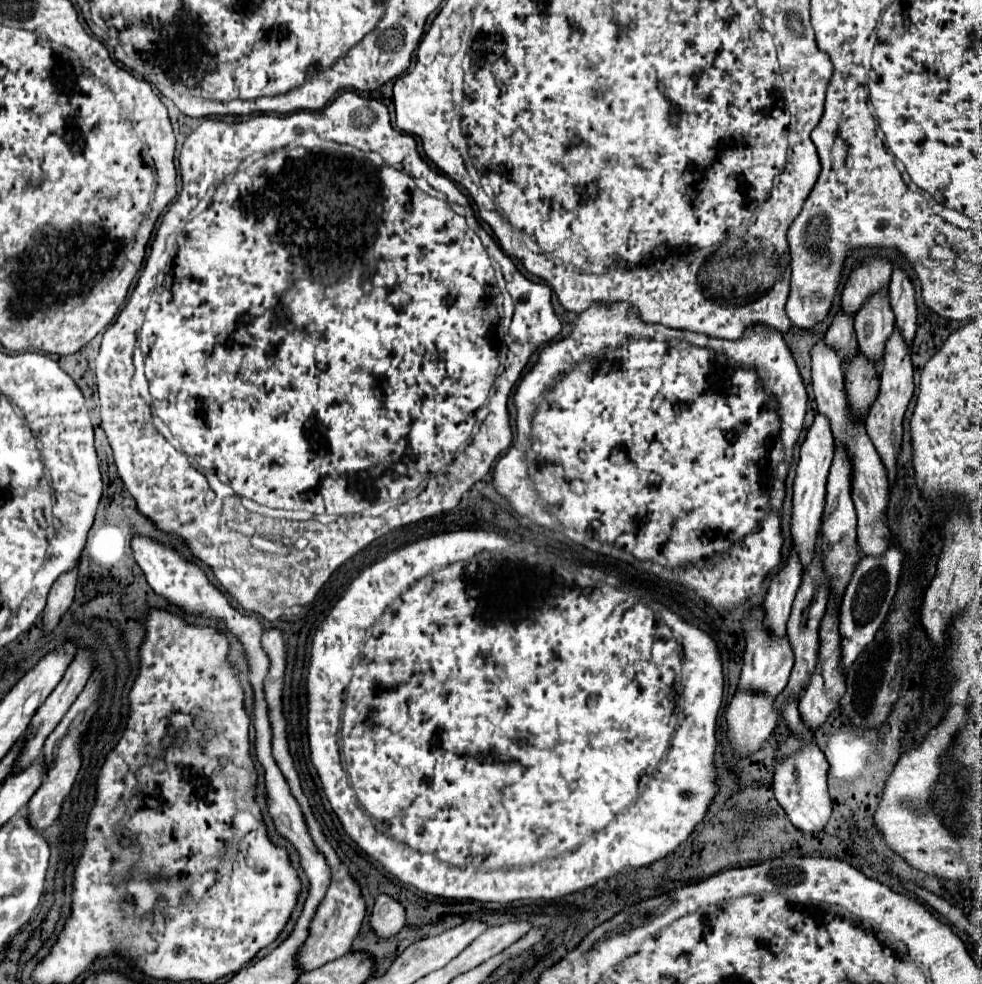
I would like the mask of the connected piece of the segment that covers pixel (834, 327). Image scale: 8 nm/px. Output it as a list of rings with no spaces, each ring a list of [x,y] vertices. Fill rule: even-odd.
[[[841,308],[835,314],[835,318],[833,318],[833,322],[831,322],[831,326],[829,326],[827,334],[825,334],[825,342],[829,346],[833,346],[839,354],[857,352],[857,336],[853,332],[853,320],[855,318],[845,316],[845,310]]]

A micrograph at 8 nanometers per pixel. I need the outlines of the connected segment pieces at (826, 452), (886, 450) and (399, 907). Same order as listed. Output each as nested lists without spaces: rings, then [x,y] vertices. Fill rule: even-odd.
[[[815,416],[807,438],[801,446],[801,458],[797,464],[797,478],[793,484],[793,520],[791,520],[791,536],[793,536],[793,546],[799,554],[801,566],[809,564],[809,556],[813,556],[813,540],[817,540],[819,524],[821,524],[821,514],[825,506],[825,484],[827,484],[827,474],[829,466],[833,460],[833,430],[829,428],[829,422],[825,416]]]
[[[897,328],[893,330],[893,336],[889,336],[889,344],[885,344],[885,360],[881,362],[881,388],[879,396],[869,410],[865,418],[865,430],[871,438],[875,450],[879,452],[887,472],[889,472],[889,484],[895,482],[895,460],[901,448],[903,438],[903,416],[913,396],[913,362],[911,362],[911,348],[905,348],[905,340],[901,340],[901,332]]]
[[[379,894],[371,912],[371,926],[379,938],[395,936],[407,922],[405,906],[389,894]]]

